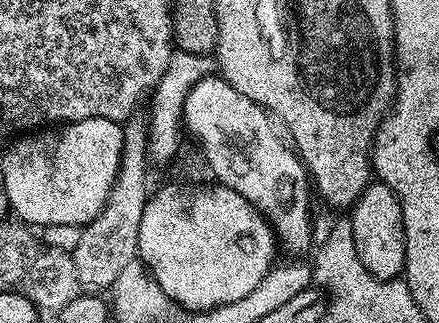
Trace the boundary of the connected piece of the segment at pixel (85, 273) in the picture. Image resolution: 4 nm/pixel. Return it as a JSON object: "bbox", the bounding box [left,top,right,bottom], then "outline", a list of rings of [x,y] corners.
{"bbox":[73,118,149,290],"outline":[[[139,118],[129,120],[123,127],[122,161],[113,190],[109,190],[107,205],[92,224],[86,225],[75,244],[73,255],[80,285],[87,290],[107,290],[130,262],[138,257],[141,217],[147,205],[147,168],[149,145],[146,123]]]}

